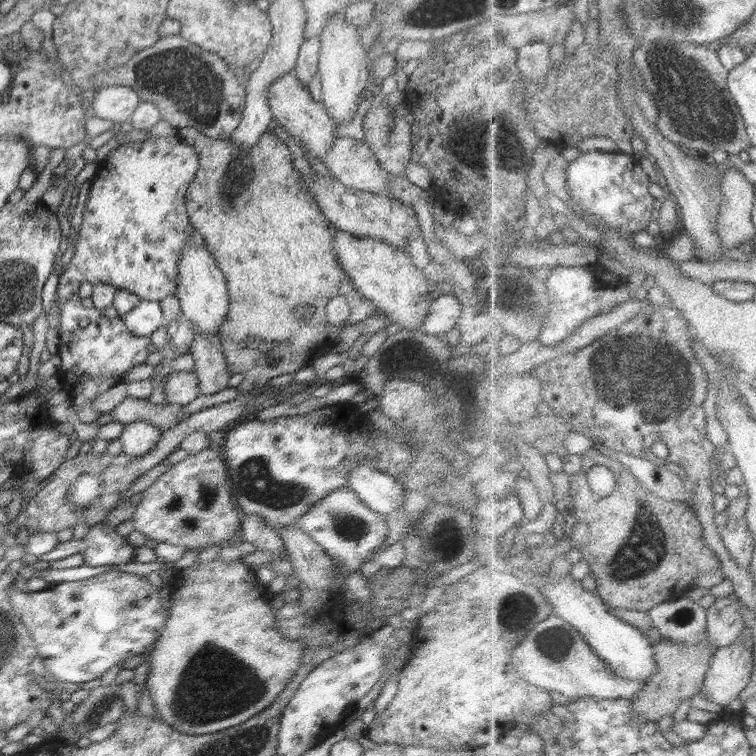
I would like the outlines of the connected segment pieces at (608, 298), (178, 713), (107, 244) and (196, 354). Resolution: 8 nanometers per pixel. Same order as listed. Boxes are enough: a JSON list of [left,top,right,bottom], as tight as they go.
[[540,266,633,347],[146,557,304,736],[48,134,200,330],[191,333,232,396]]

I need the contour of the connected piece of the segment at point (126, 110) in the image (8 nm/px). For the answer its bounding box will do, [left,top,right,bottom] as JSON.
[92,86,139,124]

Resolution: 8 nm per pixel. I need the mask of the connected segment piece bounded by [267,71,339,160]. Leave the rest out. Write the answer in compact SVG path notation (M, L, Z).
M293 71L288 72L278 78L268 89L267 102L270 106L273 118L286 128L295 140L300 139L299 143L319 160L322 160L324 153L332 147L337 138L334 138L333 131L339 125L327 114L323 103L314 102L308 87L304 87Z

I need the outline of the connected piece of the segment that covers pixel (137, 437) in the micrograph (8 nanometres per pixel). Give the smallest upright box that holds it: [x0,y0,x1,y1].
[120,421,161,456]

